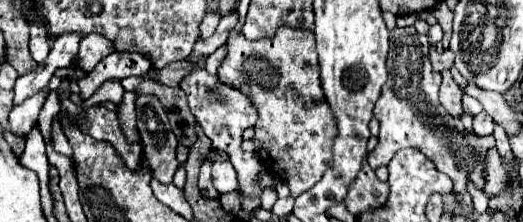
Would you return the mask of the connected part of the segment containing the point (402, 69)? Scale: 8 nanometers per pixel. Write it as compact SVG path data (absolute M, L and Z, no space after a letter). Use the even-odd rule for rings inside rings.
M396 27L390 31L390 53L388 53L388 81L382 87L382 95L376 101L374 117L380 121L380 143L368 155L372 169L388 165L398 149L418 147L426 157L434 161L438 171L446 173L454 181L454 193L462 203L470 205L470 195L466 193L466 181L472 179L476 185L484 185L484 163L482 155L494 145L486 137L472 141L464 131L464 125L456 119L450 119L448 113L440 107L438 89L442 83L440 73L430 65L428 57L430 37L418 35L414 27Z

